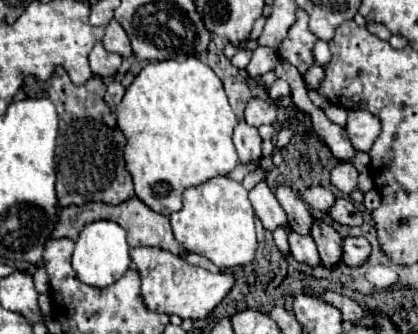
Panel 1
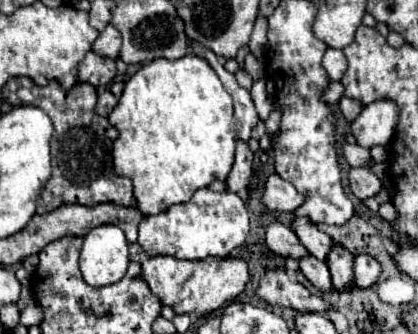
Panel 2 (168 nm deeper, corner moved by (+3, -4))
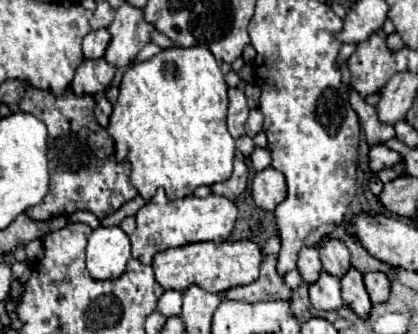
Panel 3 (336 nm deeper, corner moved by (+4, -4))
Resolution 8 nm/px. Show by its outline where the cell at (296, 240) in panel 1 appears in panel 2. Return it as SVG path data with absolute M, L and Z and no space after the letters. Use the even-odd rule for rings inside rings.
M303 256L299 258L299 270L305 274L305 278L319 290L331 290L331 274L327 270L327 264L317 260L315 256Z

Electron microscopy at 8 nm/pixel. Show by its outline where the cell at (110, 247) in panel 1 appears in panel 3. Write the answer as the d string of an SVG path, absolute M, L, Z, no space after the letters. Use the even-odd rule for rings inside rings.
M120 226L92 232L86 248L86 266L92 278L114 280L120 278L130 260L130 238Z

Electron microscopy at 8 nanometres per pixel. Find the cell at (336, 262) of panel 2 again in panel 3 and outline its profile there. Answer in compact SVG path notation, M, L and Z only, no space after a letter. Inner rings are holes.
M350 268L342 278L342 298L348 308L352 308L360 318L368 318L372 302L366 292L366 286L362 282L362 274L356 268Z

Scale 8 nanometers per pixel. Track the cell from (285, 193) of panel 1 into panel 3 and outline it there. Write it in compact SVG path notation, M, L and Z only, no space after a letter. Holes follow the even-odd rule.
M328 240L328 242L324 242L320 246L320 260L322 260L324 270L328 274L336 276L336 278L344 276L352 268L348 248L340 240Z

